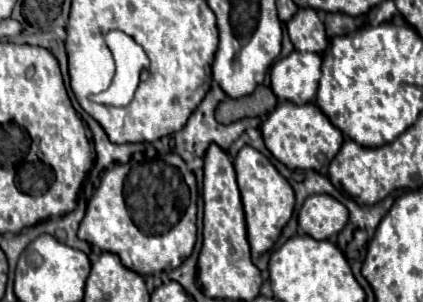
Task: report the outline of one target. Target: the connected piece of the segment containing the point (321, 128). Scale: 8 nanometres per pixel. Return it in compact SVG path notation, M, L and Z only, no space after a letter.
M290 100L278 102L278 106L274 108L274 112L268 114L260 130L264 136L264 144L272 152L272 156L292 170L326 170L332 162L332 156L336 156L340 144L344 142L342 132L328 120L328 116L324 116L324 112L320 112L320 108L314 102L302 106L296 106Z

